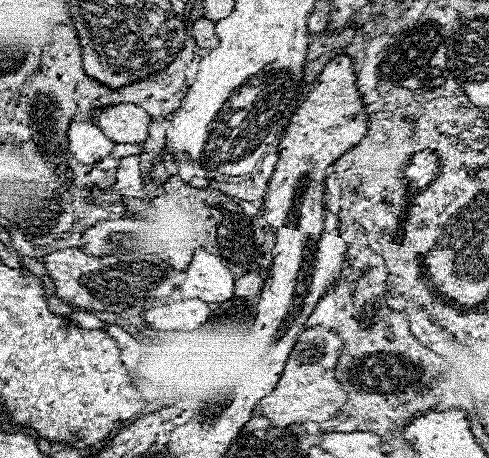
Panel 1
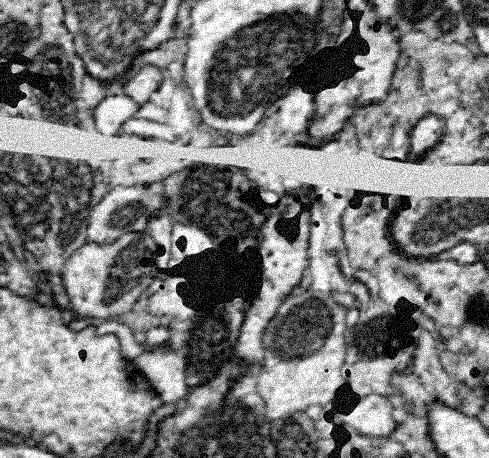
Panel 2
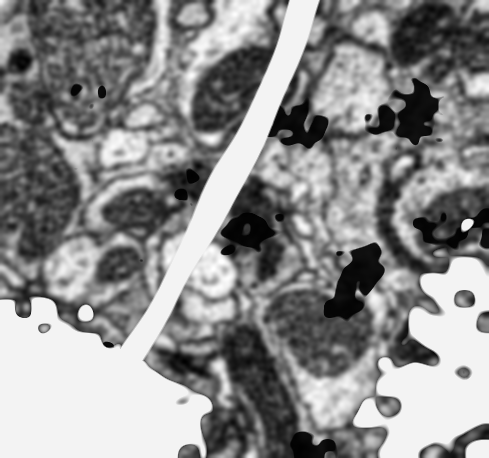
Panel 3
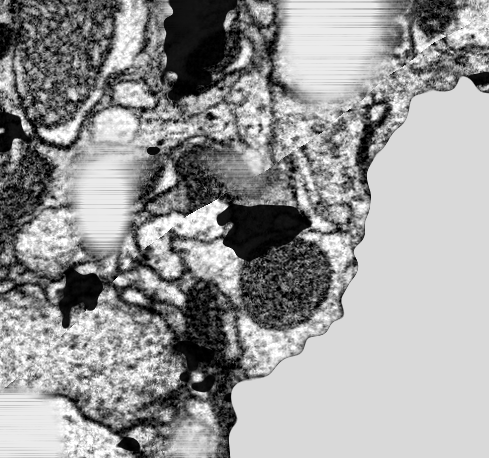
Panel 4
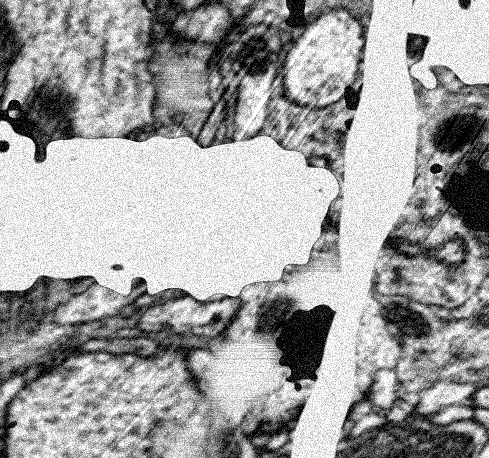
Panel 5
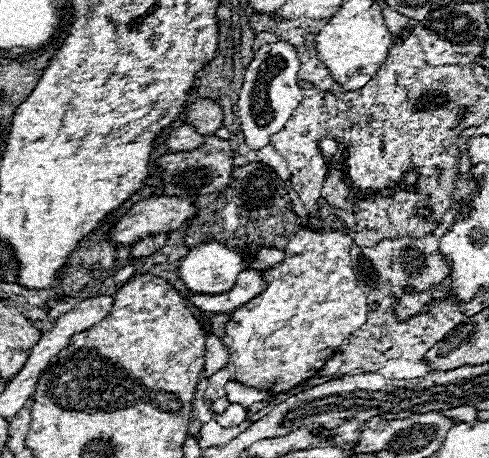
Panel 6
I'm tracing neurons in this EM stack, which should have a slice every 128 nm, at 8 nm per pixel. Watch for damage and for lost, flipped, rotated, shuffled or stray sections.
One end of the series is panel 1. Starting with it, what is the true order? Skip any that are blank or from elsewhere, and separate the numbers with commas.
1, 2, 3, 4, 5, 6

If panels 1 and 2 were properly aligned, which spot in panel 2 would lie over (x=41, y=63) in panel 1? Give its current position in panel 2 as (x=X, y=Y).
(x=44, y=34)

